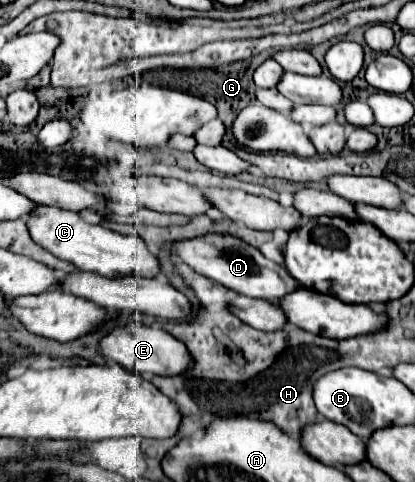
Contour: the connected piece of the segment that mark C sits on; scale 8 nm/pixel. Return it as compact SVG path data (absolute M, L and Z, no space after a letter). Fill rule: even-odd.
M41 206L29 214L27 228L31 232L31 238L37 240L37 244L47 248L53 256L75 264L79 270L95 272L105 278L117 278L117 276L157 278L161 274L161 264L157 256L149 252L147 244L139 236L123 236L99 224L89 224L77 212L67 212L53 206Z

